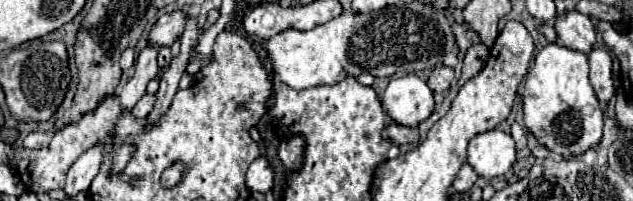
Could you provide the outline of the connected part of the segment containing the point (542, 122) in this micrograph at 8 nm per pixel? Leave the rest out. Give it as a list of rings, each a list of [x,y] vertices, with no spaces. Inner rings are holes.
[[[557,43],[537,51],[523,91],[523,113],[527,129],[541,145],[561,157],[583,155],[595,147],[603,135],[603,111],[589,83],[589,61],[581,51]]]

